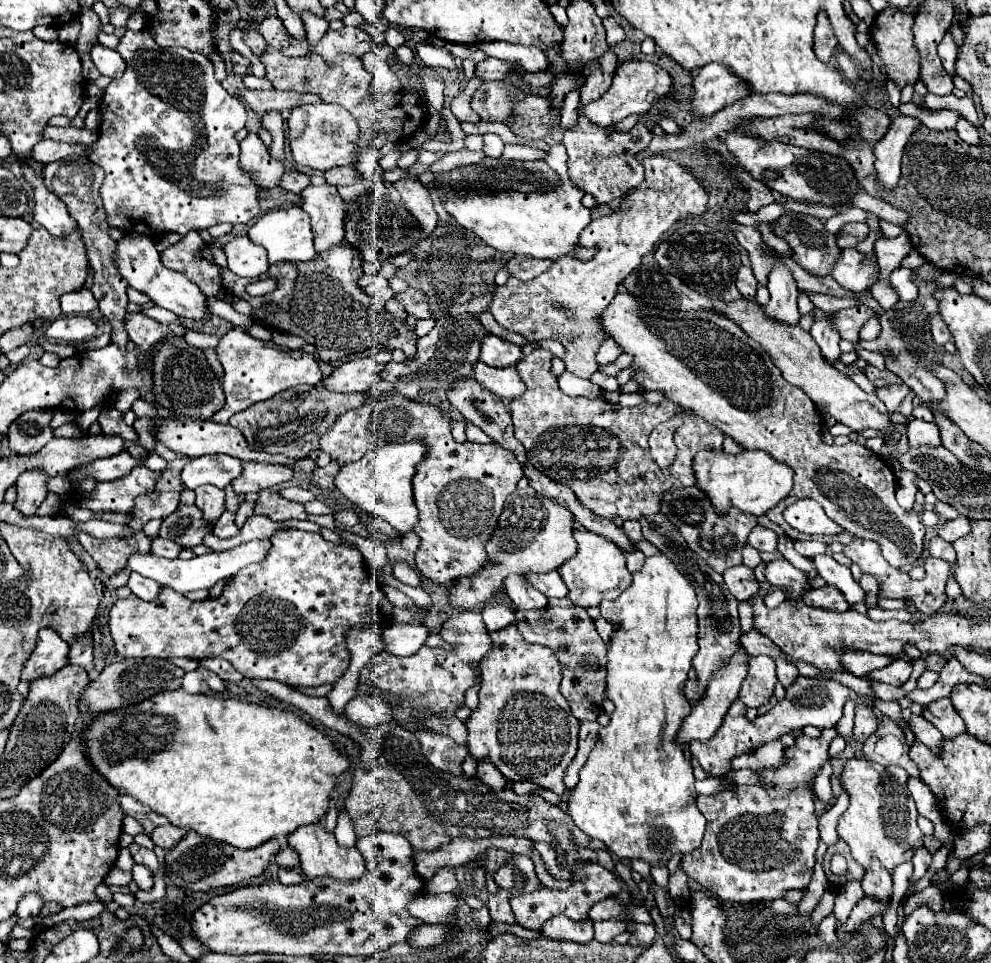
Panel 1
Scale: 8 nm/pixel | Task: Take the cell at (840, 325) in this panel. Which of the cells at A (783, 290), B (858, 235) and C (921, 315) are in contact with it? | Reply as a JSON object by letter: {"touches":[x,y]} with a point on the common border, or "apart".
{"A":"apart","B":"apart","C":{"touches":[869,306]}}

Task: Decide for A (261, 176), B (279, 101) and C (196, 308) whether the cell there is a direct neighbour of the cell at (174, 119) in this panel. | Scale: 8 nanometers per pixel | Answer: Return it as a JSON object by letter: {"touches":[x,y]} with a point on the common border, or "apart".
{"A":{"touches":[245,169]},"B":{"touches":[242,102]},"C":{"touches":[141,234]}}

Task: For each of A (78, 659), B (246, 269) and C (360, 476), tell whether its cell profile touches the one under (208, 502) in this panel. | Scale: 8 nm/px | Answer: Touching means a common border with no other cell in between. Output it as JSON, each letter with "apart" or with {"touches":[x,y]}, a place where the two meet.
{"A":"apart","B":"apart","C":"apart"}

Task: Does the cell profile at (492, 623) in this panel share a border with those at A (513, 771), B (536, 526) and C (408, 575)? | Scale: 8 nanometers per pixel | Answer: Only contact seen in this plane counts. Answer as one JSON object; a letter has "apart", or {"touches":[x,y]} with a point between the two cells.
{"A":{"touches":[502,628]},"B":{"touches":[487,603]},"C":"apart"}

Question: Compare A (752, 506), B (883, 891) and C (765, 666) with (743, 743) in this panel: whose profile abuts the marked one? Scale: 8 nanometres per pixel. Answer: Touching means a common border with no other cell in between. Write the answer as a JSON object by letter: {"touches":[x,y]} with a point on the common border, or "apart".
{"A":"apart","B":"apart","C":{"touches":[742,703]}}

